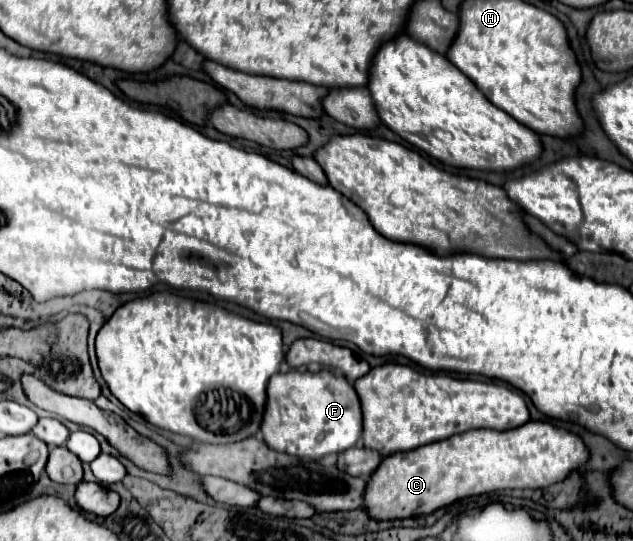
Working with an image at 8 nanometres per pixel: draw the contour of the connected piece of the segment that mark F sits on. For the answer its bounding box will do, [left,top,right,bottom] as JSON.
[262,370,362,460]

